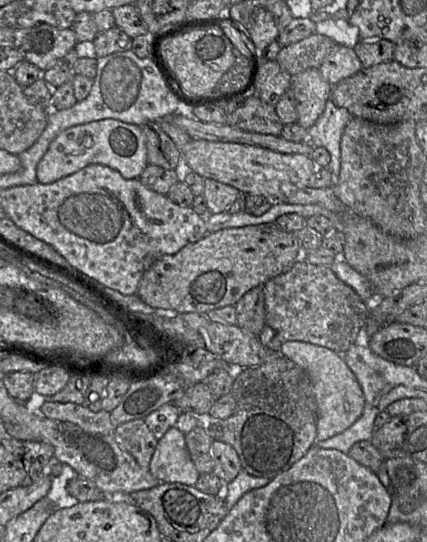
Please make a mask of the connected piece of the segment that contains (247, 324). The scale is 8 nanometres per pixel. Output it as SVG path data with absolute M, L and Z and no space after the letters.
M258 285L250 289L234 306L237 325L241 329L258 336L266 325L264 286Z

